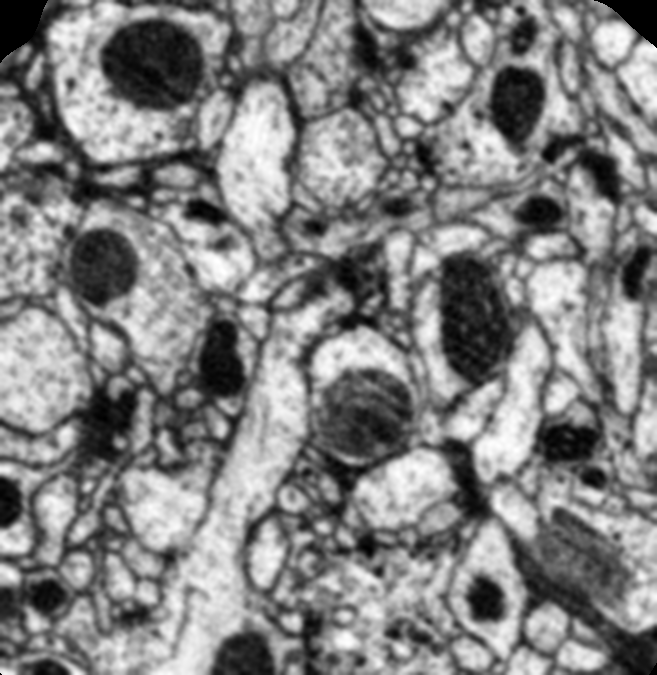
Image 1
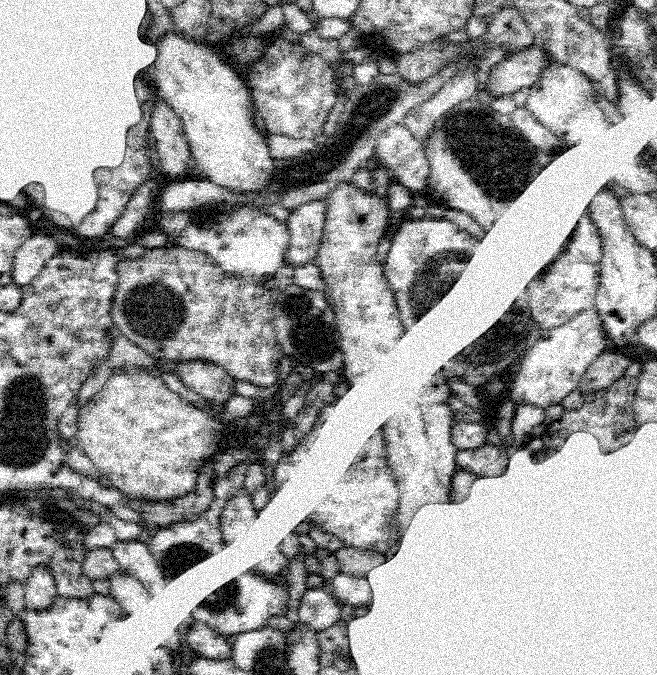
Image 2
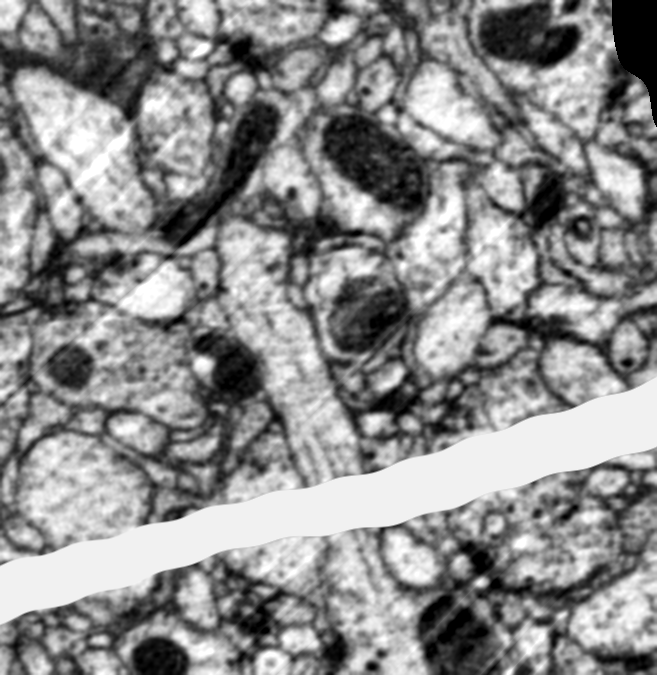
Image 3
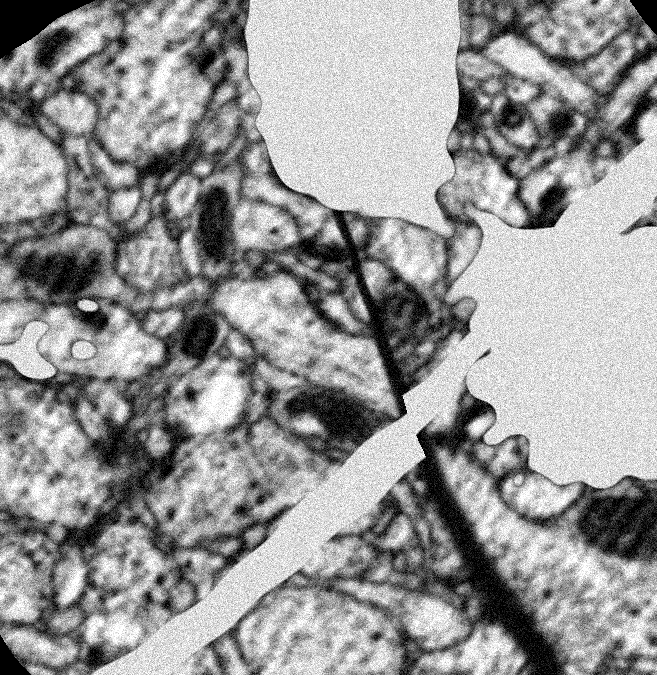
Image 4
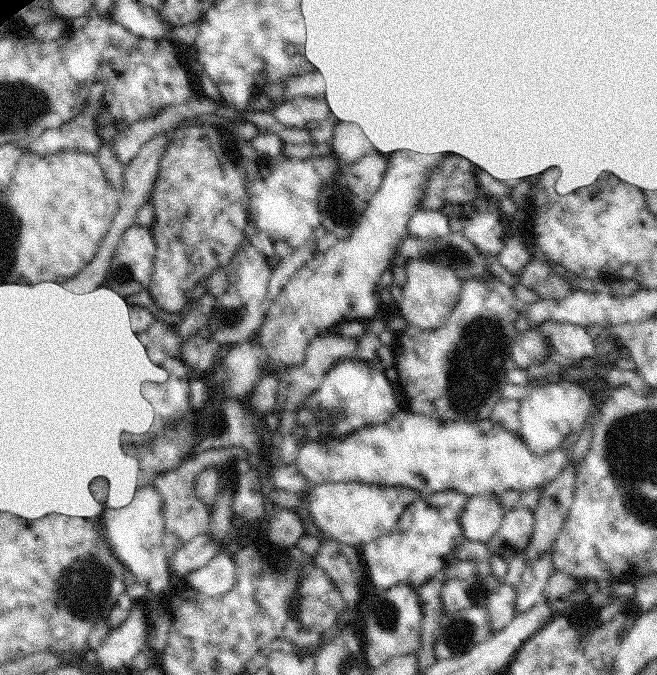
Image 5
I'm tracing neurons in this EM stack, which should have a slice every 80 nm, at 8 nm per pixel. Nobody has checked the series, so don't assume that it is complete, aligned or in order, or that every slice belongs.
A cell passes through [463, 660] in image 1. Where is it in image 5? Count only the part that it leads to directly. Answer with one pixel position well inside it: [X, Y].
[297, 669]

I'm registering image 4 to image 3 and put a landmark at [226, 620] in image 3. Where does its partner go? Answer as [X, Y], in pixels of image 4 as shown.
[483, 621]

